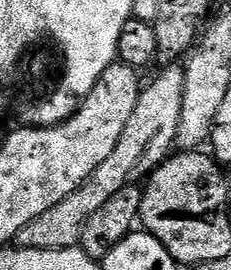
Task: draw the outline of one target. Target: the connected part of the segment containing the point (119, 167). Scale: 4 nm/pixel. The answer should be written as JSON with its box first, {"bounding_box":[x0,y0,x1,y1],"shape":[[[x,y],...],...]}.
{"bounding_box":[17,64,187,250],"shape":[[[171,64],[163,70],[151,83],[144,85],[139,92],[137,108],[133,108],[133,116],[129,116],[129,124],[125,124],[125,132],[121,132],[121,140],[117,140],[117,148],[97,167],[61,204],[51,210],[41,212],[29,224],[21,228],[17,237],[20,247],[33,247],[38,250],[73,250],[83,241],[85,224],[89,224],[89,216],[97,212],[121,188],[142,183],[161,163],[176,149],[175,137],[181,124],[181,112],[186,94],[187,76],[182,65]]]}

